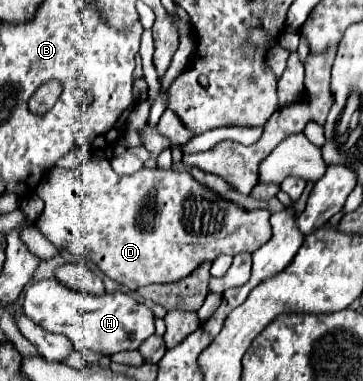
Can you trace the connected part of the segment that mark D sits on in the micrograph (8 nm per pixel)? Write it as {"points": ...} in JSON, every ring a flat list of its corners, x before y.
{"points":[[93,151,79,167,75,167,75,169,61,169,61,167,55,167,55,169,51,169,47,175,45,175,45,179,39,183,39,187,37,187,37,195,45,201,45,209,43,209,43,213,39,215,39,219,37,219,37,227,39,227,39,231,43,233,43,237,47,237,57,249,69,249,73,255,85,255,87,259,91,259,93,263,97,263,99,265,99,269,107,275,107,277,111,277,113,281,117,281,117,283,121,283,121,285,127,285,131,291,137,291,139,287,145,287,145,285,149,285,149,283,171,283,171,281,177,281,177,279,181,279,181,277,185,277,185,275,189,275,197,265,201,265,203,261,213,261,213,259,217,259,219,255,237,255,237,253,241,253,241,251,247,251,247,253,253,253,255,249,259,249,261,245,265,245,267,241,269,241,269,237,271,237,271,225,269,225,269,211,245,211,245,209,241,209,241,207,237,207,237,205,233,205,231,201,225,201,225,199,221,199,219,195,215,195,213,191,209,191,207,187,203,187,203,185,199,185,189,173,177,173,177,171,173,171,173,169,169,169,169,171,161,171,161,169,147,169,147,167,143,167,143,169,139,169,137,173,133,173,133,175,117,175,115,171,113,171,113,167,111,167,111,163,109,163,109,159,105,157,105,151,101,151,101,157]]}

